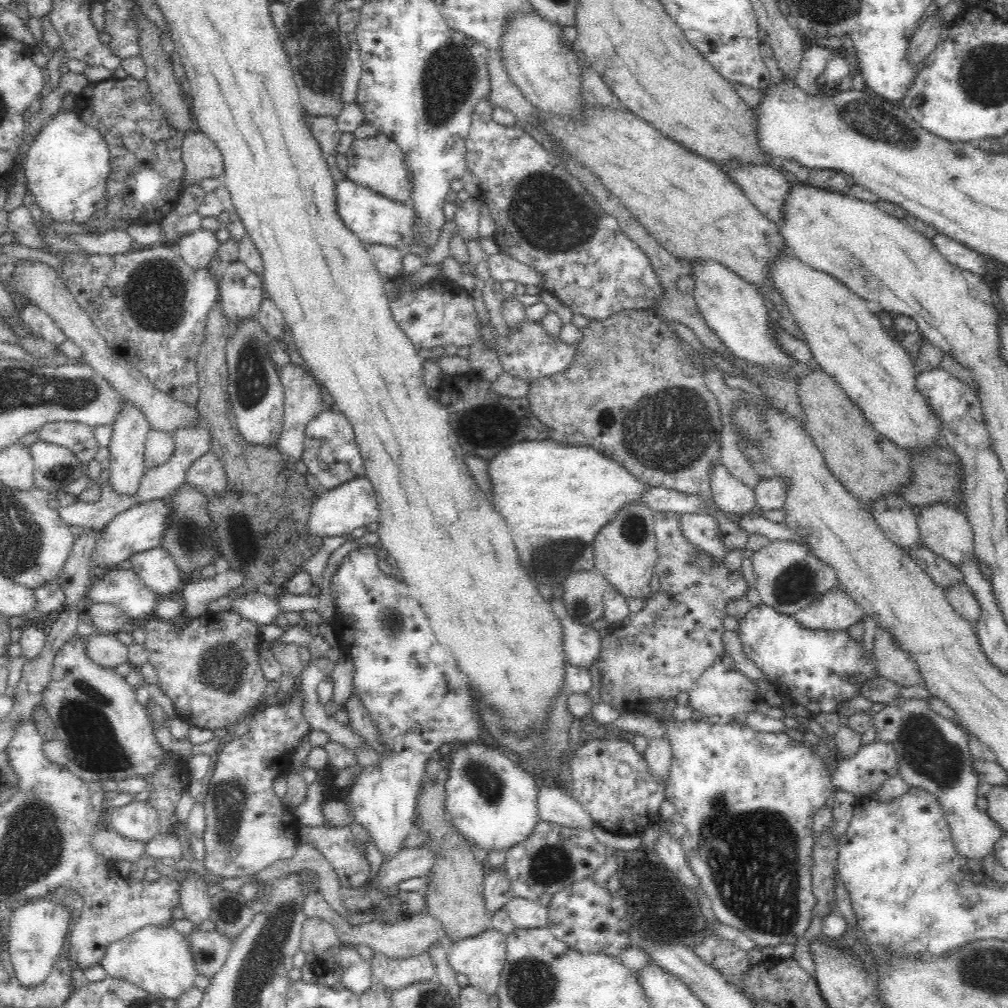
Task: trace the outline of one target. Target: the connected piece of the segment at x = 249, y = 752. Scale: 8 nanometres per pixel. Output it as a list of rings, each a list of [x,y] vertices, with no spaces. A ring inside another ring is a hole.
[[[297,687],[291,697],[289,697],[282,704],[274,705],[270,702],[261,704],[252,712],[252,717],[248,719],[248,722],[250,724],[250,730],[248,733],[242,735],[241,737],[236,737],[232,740],[232,742],[228,742],[228,744],[223,744],[222,748],[220,748],[217,752],[217,761],[214,764],[214,770],[207,789],[208,794],[206,794],[206,802],[204,802],[206,829],[203,835],[205,856],[202,862],[208,874],[224,878],[255,875],[279,861],[290,861],[297,850],[296,838],[294,838],[292,830],[290,830],[290,834],[286,834],[286,828],[288,828],[289,823],[288,814],[290,811],[288,806],[285,805],[283,799],[278,798],[275,794],[273,790],[273,783],[278,776],[287,774],[291,770],[291,756],[295,752],[296,746],[300,744],[302,736],[306,736],[306,734],[309,734],[311,731],[308,721],[306,721],[306,719],[304,719],[304,715],[302,715],[302,696],[299,694],[299,687]]]

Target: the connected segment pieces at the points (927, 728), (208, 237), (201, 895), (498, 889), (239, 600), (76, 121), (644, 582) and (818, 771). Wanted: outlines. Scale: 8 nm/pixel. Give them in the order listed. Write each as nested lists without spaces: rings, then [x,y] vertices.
[[[902,697],[897,705],[876,708],[872,717],[877,732],[875,738],[887,740],[899,754],[899,774],[904,782],[910,787],[926,790],[926,792],[930,792],[938,798],[942,809],[946,812],[952,843],[961,858],[983,862],[987,855],[992,854],[997,840],[1004,832],[994,820],[990,819],[987,812],[980,812],[976,808],[976,790],[980,781],[974,767],[972,767],[973,756],[970,754],[970,748],[968,747],[968,735],[950,720],[932,711],[929,699],[912,698],[910,700]]]
[[[200,228],[181,236],[176,242],[175,251],[188,267],[201,269],[213,264],[213,255],[218,247],[216,233]]]
[[[190,873],[181,883],[181,900],[179,906],[184,912],[184,918],[197,929],[210,919],[211,896],[207,892],[208,881],[203,882],[196,873]]]
[[[492,866],[489,870],[484,870],[482,893],[490,916],[514,897],[514,893],[510,888],[509,875],[504,866]]]
[[[258,591],[236,597],[229,603],[228,608],[260,626],[274,624],[281,613],[276,598],[265,596]]]
[[[60,110],[42,123],[27,150],[24,169],[28,188],[46,223],[56,220],[82,224],[96,212],[102,212],[108,202],[104,193],[110,170],[106,141],[98,129],[86,125],[74,110]]]
[[[638,501],[626,505],[598,531],[593,542],[591,551],[595,556],[594,570],[599,571],[609,585],[625,599],[644,599],[655,587],[657,552],[652,514],[653,510]]]
[[[650,701],[647,710],[653,710],[657,719],[665,728],[665,736],[670,741],[672,760],[669,772],[668,785],[665,788],[665,799],[674,804],[676,814],[680,815],[680,822],[686,827],[686,833],[680,839],[682,850],[686,856],[688,866],[698,877],[698,885],[701,886],[711,900],[711,907],[718,921],[732,926],[734,929],[744,932],[754,941],[756,946],[778,946],[780,944],[796,944],[798,936],[802,936],[813,918],[812,906],[816,899],[812,895],[812,879],[810,870],[813,864],[812,850],[815,844],[813,822],[814,815],[825,806],[827,800],[836,792],[831,782],[831,774],[828,767],[820,761],[816,750],[810,749],[807,744],[798,743],[786,733],[774,733],[754,731],[746,725],[746,722],[732,720],[731,723],[708,723],[708,720],[670,721],[670,713],[662,713],[664,704],[660,701]]]

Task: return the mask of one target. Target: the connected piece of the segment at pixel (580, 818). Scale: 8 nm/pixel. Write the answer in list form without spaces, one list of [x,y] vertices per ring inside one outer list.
[[[542,786],[538,788],[537,812],[539,821],[551,823],[553,826],[592,829],[596,824],[580,803],[558,787]]]

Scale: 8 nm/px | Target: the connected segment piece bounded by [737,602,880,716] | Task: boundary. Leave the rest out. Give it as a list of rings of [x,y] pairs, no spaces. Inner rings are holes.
[[[760,603],[747,611],[744,618],[739,618],[737,629],[742,648],[746,656],[753,660],[756,666],[764,672],[767,680],[771,681],[780,692],[788,694],[795,705],[802,705],[814,715],[837,712],[842,702],[861,695],[861,688],[867,680],[877,677],[875,657],[867,653],[864,641],[851,637],[846,630],[820,630],[806,628],[793,615],[776,612],[776,609]]]

